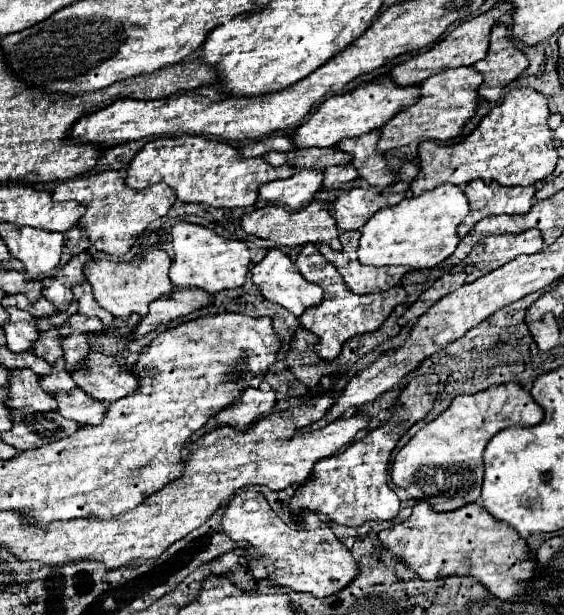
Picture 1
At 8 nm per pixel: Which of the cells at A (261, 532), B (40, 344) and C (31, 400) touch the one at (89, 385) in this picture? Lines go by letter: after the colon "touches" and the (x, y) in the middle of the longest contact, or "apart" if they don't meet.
A: apart
B: apart
C: apart

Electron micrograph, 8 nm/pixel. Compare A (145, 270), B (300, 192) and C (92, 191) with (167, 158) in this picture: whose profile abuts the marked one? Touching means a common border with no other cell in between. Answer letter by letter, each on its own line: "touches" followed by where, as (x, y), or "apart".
A: apart
B: touches (273, 180)
C: touches (150, 185)

